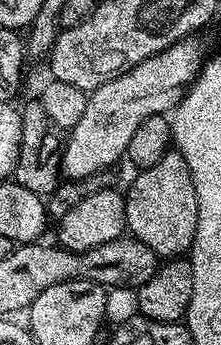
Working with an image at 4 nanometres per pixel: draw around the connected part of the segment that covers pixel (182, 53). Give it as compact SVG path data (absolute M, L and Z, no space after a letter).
M192 37L174 43L169 49L141 61L141 65L133 65L133 69L121 77L88 94L85 114L77 125L70 127L65 139L61 171L68 180L89 177L99 170L114 168L115 162L126 156L129 140L145 117L167 115L179 104L205 62L203 47L197 40Z

